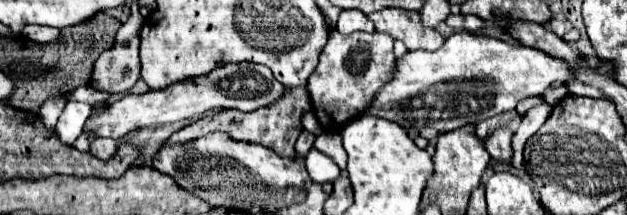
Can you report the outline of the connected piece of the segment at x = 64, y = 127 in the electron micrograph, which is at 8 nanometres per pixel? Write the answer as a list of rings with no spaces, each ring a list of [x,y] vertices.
[[[68,102],[66,104],[66,108],[54,128],[64,144],[74,144],[74,140],[82,134],[84,124],[90,116],[90,110],[92,110],[92,106],[84,104],[84,102]]]

